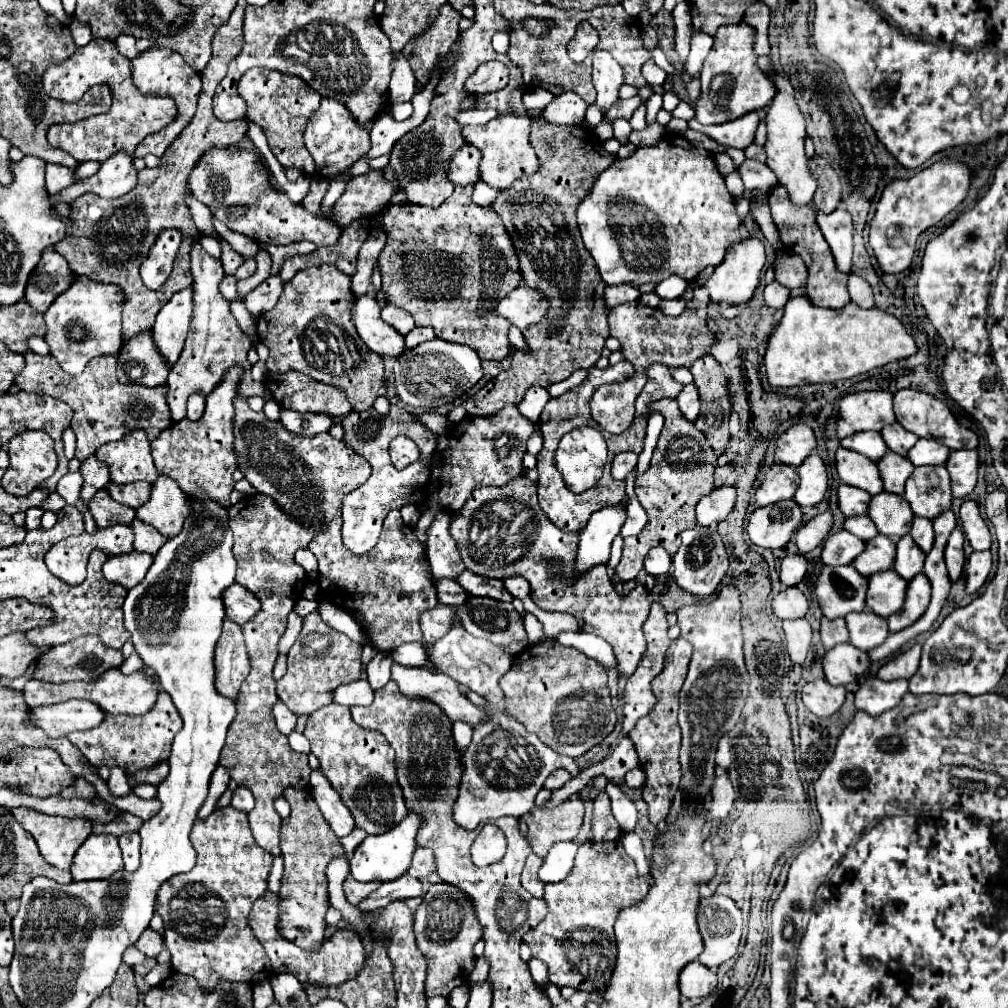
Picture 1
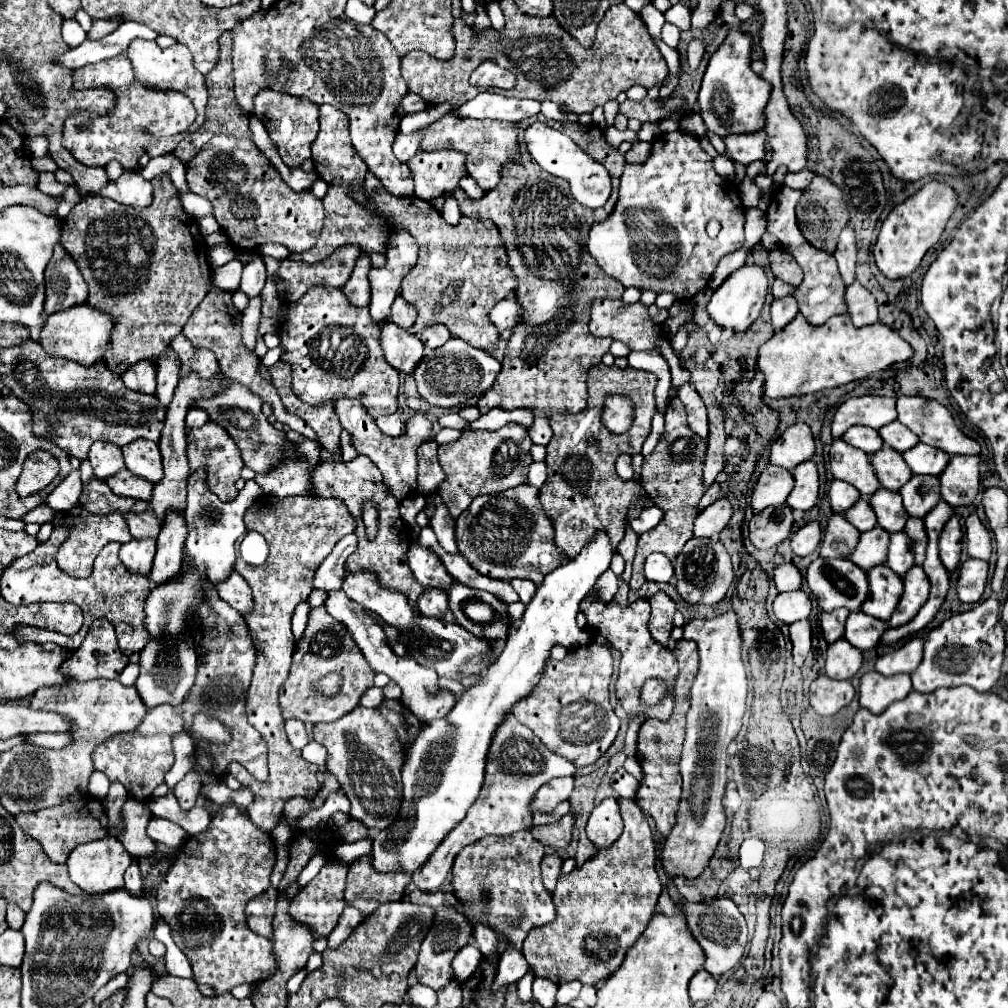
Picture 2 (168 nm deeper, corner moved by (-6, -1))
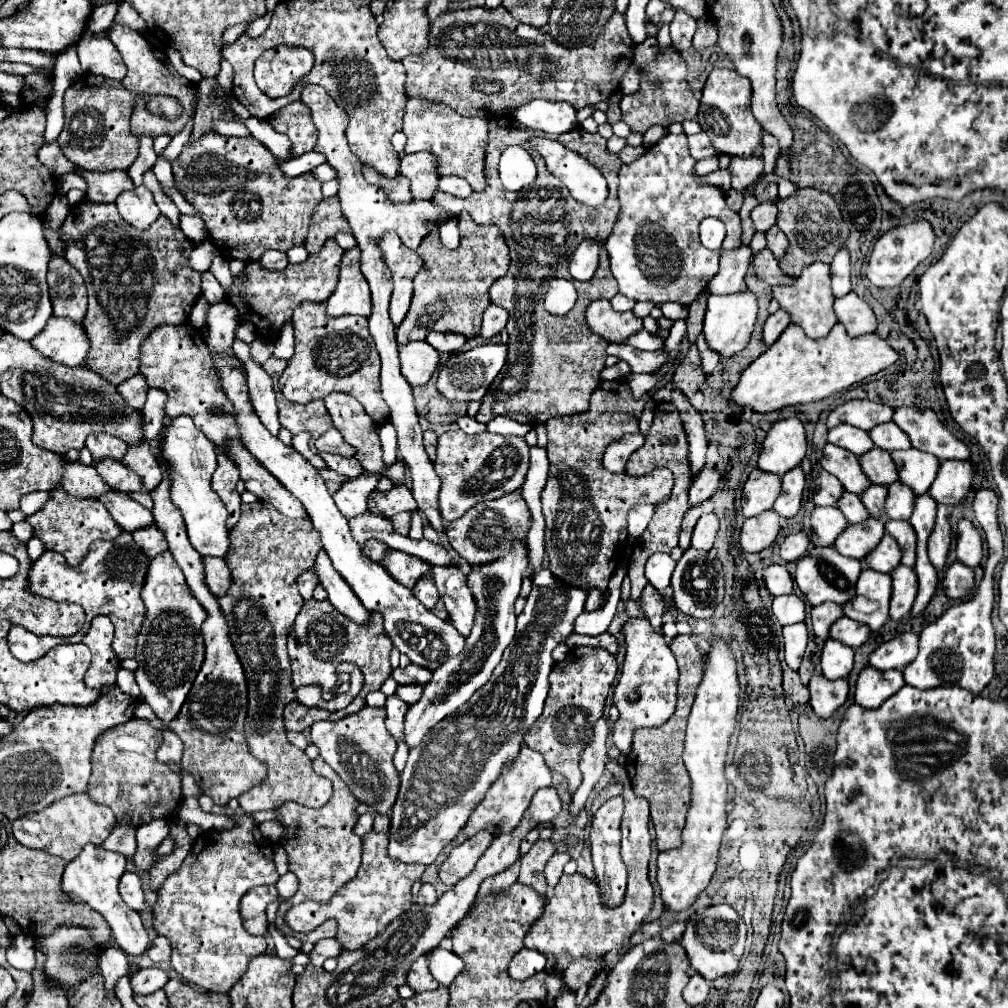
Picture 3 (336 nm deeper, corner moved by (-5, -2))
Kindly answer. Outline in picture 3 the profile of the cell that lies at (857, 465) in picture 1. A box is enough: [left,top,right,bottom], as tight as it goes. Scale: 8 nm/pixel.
[820,444,870,494]

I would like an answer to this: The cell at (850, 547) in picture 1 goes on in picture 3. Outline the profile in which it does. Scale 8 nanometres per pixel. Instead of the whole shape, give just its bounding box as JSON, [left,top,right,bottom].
[812,506,848,546]

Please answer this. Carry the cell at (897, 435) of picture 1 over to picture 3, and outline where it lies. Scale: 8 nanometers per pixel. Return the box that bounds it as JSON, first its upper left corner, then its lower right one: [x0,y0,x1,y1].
[870,422,912,452]

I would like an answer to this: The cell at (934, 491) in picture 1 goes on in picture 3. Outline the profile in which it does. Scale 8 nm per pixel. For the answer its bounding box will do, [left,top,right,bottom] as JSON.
[886,482,916,520]

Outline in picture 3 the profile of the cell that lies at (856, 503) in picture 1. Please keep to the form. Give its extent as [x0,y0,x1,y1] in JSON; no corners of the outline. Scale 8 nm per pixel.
[814,470,844,506]

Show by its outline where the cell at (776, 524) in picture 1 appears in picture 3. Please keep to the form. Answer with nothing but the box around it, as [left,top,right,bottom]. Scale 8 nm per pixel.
[740,510,780,552]

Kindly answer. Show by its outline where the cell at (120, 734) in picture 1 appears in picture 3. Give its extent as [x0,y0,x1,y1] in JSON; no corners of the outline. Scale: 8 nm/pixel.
[88,718,180,826]

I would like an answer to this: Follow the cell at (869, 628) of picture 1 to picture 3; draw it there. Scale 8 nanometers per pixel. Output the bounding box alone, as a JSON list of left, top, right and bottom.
[830,618,870,648]

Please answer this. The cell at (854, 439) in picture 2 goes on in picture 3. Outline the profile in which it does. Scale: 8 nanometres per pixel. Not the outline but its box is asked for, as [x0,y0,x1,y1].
[828,424,874,456]

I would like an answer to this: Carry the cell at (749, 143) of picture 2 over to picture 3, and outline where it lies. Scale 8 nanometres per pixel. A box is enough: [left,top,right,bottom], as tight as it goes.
[728,154,762,192]

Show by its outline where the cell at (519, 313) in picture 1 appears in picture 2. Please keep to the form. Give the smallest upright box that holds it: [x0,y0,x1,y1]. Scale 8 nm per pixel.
[489,295,521,333]

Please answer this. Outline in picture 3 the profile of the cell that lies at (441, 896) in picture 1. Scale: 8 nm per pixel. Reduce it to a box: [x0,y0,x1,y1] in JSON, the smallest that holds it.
[408,954,438,992]

